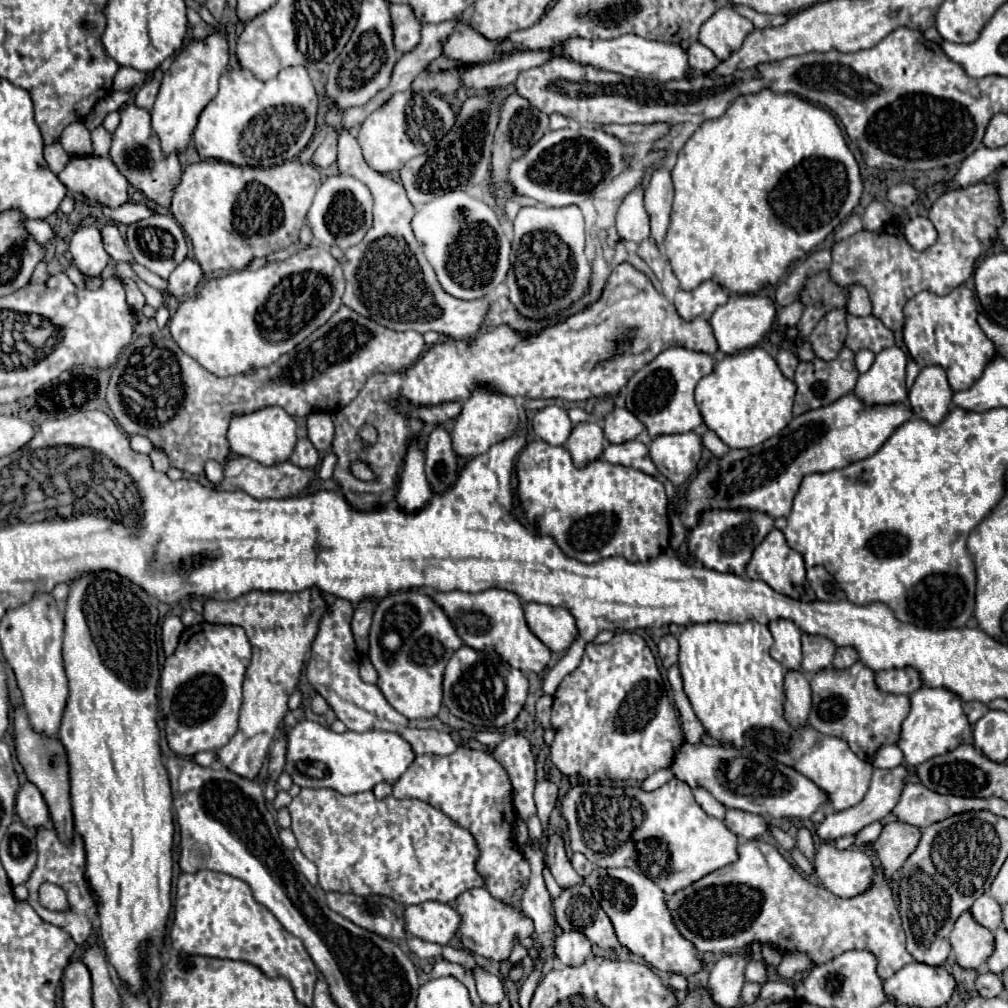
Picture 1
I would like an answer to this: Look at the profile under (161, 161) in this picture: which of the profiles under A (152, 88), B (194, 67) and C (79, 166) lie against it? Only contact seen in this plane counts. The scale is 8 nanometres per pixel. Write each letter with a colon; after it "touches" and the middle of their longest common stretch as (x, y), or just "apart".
A: touches (139, 107)
B: touches (158, 138)
C: touches (120, 172)

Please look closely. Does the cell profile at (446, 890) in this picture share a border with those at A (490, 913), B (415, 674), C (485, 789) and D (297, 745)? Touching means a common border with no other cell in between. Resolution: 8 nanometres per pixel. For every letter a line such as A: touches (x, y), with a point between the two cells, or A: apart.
A: touches (466, 890)
B: apart
C: touches (452, 821)
D: touches (336, 790)

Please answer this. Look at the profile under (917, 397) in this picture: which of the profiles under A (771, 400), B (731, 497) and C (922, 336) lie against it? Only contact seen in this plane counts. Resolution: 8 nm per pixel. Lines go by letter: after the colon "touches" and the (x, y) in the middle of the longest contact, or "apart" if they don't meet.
A: apart
B: touches (911, 408)
C: touches (944, 371)

